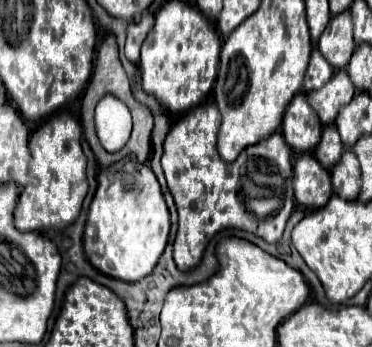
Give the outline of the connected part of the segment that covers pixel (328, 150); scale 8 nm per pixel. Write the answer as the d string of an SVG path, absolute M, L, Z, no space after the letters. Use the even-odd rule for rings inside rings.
M330 124L330 128L322 130L322 140L320 140L314 156L324 168L330 170L334 164L338 164L342 152L344 152L344 146L338 136L338 130L334 128L334 124Z

